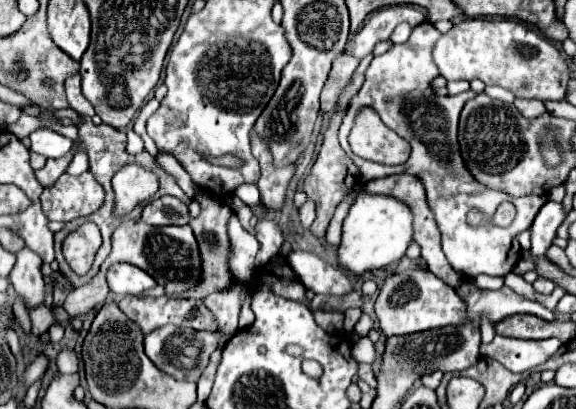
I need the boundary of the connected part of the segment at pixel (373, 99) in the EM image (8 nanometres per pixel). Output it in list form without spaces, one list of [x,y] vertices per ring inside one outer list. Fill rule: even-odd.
[[[420,23],[414,27],[410,39],[402,45],[392,45],[390,51],[384,55],[378,55],[372,59],[366,79],[359,92],[351,99],[350,105],[339,129],[339,142],[346,151],[346,155],[358,165],[362,181],[366,179],[376,179],[376,177],[386,177],[392,173],[412,173],[422,179],[426,187],[426,197],[428,205],[434,211],[434,217],[438,217],[438,229],[442,233],[442,251],[452,265],[456,273],[462,277],[476,277],[480,273],[486,275],[508,275],[514,265],[520,259],[520,253],[510,255],[510,249],[514,245],[514,239],[518,237],[520,231],[530,229],[534,217],[538,215],[538,209],[548,201],[547,196],[526,195],[526,197],[510,197],[510,201],[516,205],[516,223],[510,227],[498,227],[490,223],[494,209],[508,199],[506,193],[488,189],[486,185],[478,185],[474,177],[470,177],[470,171],[466,169],[466,163],[460,157],[460,149],[456,145],[456,127],[458,127],[458,117],[468,99],[472,99],[476,93],[466,91],[460,95],[448,95],[448,97],[438,97],[432,91],[432,79],[436,79],[438,67],[432,61],[432,47],[436,39],[440,37],[440,31],[432,23]],[[370,106],[384,121],[386,127],[396,131],[402,139],[410,141],[412,147],[410,159],[404,165],[396,167],[386,167],[386,165],[376,165],[372,161],[360,159],[352,155],[350,145],[348,145],[348,133],[350,133],[354,119],[359,110]],[[476,209],[486,217],[484,225],[470,225],[466,221],[466,215]]]

